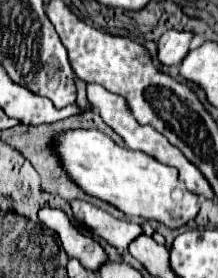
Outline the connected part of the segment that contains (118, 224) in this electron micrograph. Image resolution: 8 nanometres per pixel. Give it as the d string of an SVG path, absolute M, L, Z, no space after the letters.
M70 200L74 218L78 224L84 224L86 230L94 236L104 238L108 244L112 244L118 252L124 252L128 244L142 234L142 228L128 220L118 220L106 210L84 202L84 200Z

